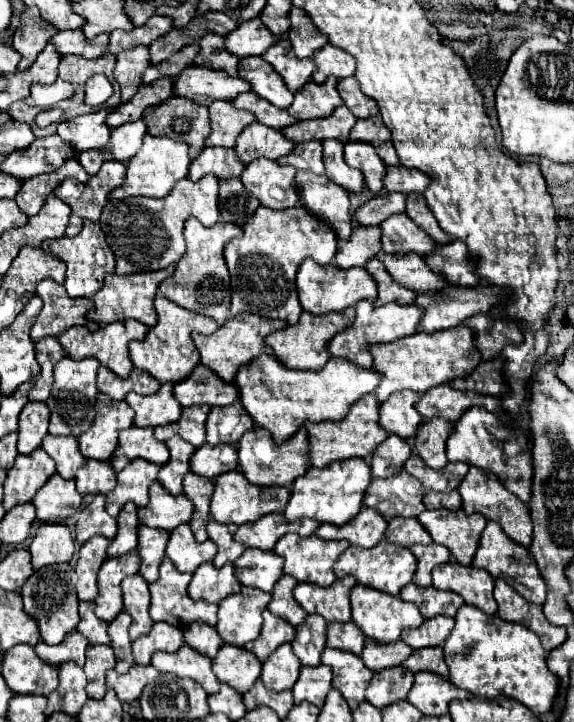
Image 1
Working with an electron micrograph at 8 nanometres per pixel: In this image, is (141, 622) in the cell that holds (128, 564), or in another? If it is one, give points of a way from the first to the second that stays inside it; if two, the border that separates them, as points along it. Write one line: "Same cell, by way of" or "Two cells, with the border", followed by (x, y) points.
Two cells, with the border (124, 609), (123, 592), (121, 587), (122, 580), (124, 580), (124, 578), (139, 573)

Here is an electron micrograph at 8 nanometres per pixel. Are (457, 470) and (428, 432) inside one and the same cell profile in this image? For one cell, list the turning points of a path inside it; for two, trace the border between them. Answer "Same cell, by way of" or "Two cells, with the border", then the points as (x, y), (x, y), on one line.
Two cells, with the border (417, 454), (426, 463), (426, 466), (429, 466), (434, 470), (442, 470), (442, 468), (444, 466), (447, 466), (449, 462)

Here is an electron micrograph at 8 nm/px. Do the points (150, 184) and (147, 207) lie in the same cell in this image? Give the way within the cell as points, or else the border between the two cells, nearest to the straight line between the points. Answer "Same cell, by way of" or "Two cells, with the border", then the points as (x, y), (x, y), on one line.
Two cells, with the border (109, 199), (138, 196), (165, 198), (179, 181), (188, 177)

